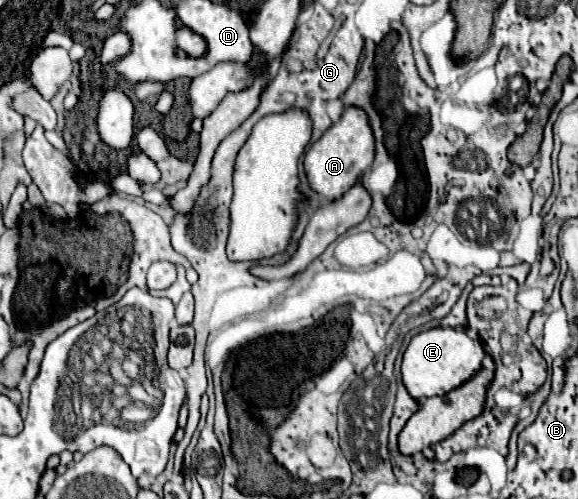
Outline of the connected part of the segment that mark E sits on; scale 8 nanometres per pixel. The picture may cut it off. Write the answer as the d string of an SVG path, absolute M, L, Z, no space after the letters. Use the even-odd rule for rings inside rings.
M431 328L419 332L411 338L403 362L401 362L401 380L415 400L423 400L429 396L443 396L467 382L479 368L485 350L477 338L471 338L465 330L457 328Z

